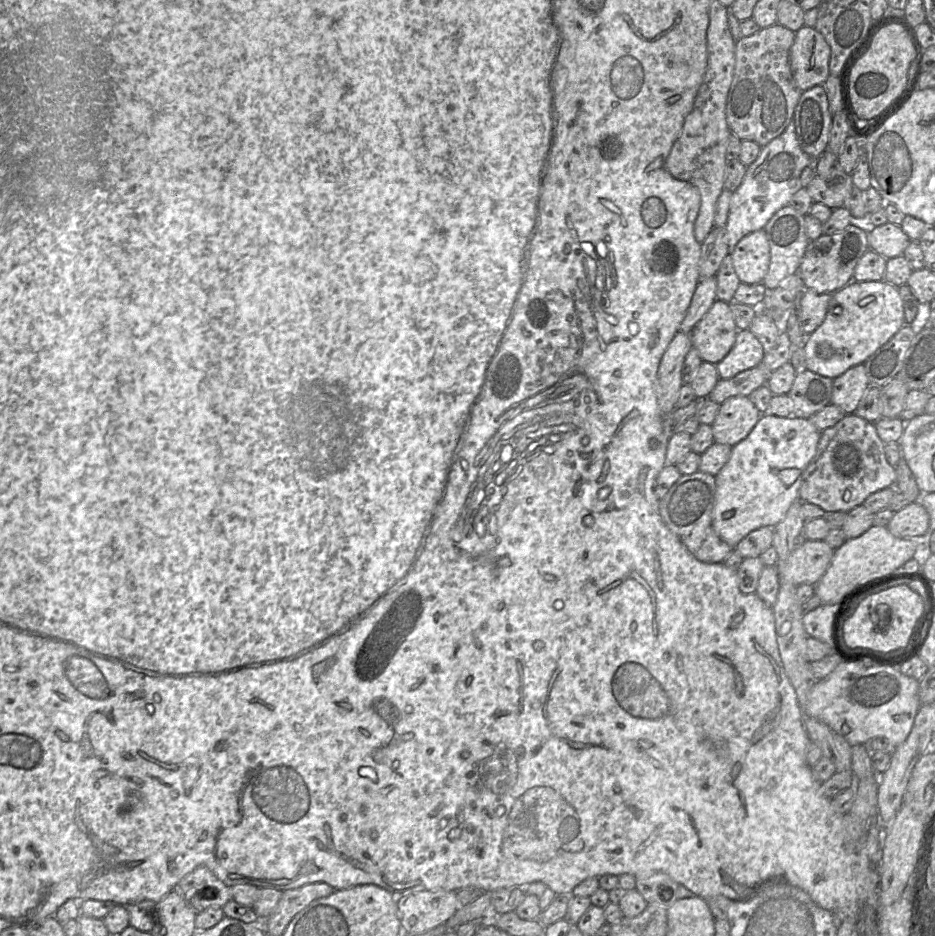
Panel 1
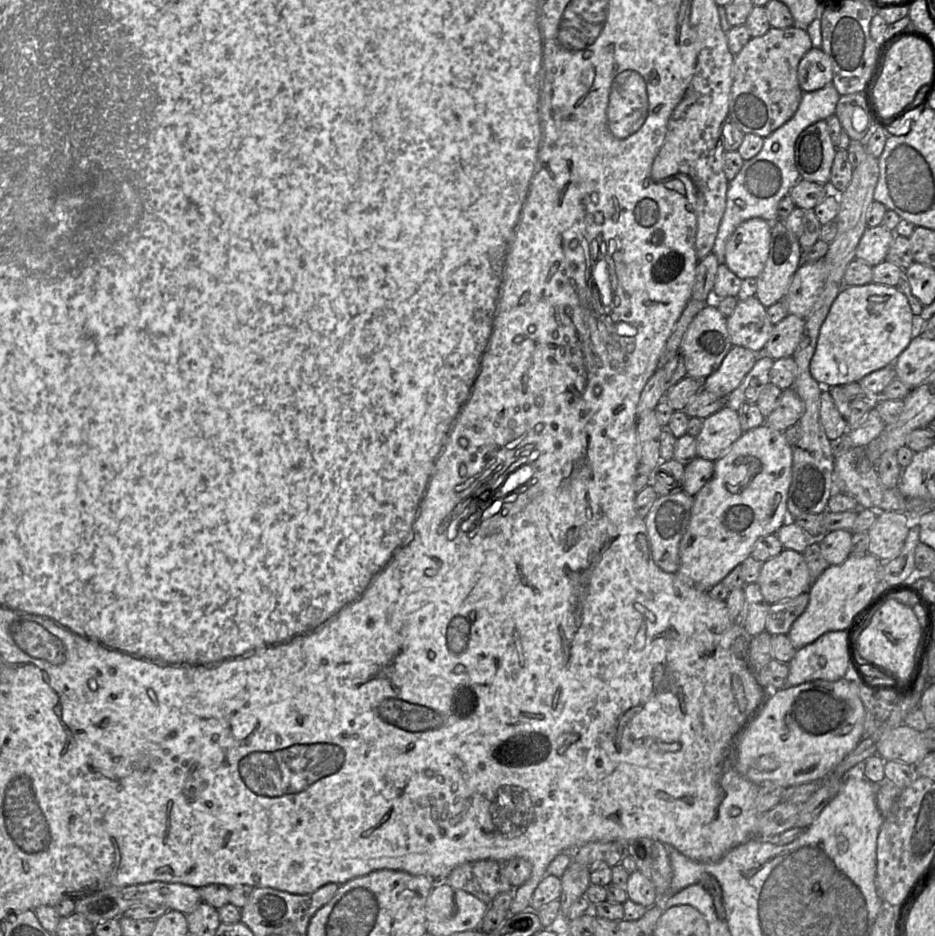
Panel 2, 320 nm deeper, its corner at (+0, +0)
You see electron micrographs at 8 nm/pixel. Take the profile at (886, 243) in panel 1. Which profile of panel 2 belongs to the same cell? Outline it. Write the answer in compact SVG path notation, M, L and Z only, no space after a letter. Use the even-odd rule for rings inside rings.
M883 224L867 227L856 248L856 258L874 267L886 260L895 232Z

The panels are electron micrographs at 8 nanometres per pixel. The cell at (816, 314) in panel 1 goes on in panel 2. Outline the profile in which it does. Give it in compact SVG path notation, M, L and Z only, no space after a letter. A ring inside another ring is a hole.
M788 314L775 324L765 346L764 354L774 360L793 357L804 332L805 318Z

